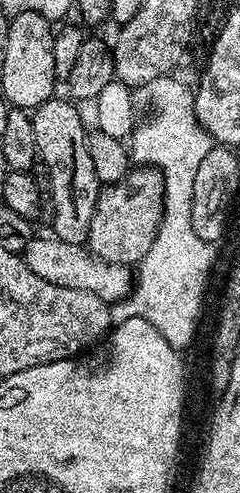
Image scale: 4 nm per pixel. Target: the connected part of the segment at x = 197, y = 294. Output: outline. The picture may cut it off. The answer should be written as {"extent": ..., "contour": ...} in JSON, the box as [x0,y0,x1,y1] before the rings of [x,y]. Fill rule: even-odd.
{"extent":[109,75,218,351],"contour":[[[163,75],[162,78],[155,78],[154,81],[137,88],[136,91],[139,104],[141,106],[147,104],[154,113],[146,121],[142,122],[141,120],[135,126],[130,137],[130,157],[135,164],[155,167],[162,175],[163,217],[153,244],[150,245],[146,257],[141,259],[137,266],[133,291],[125,300],[111,304],[109,311],[112,322],[115,324],[128,320],[130,316],[138,316],[143,320],[150,321],[172,348],[184,351],[194,339],[202,313],[208,277],[218,249],[215,244],[202,241],[194,232],[194,227],[191,224],[191,197],[194,194],[195,172],[214,145],[214,140],[197,121],[193,103],[195,90],[176,78],[177,76],[174,75]]]}

